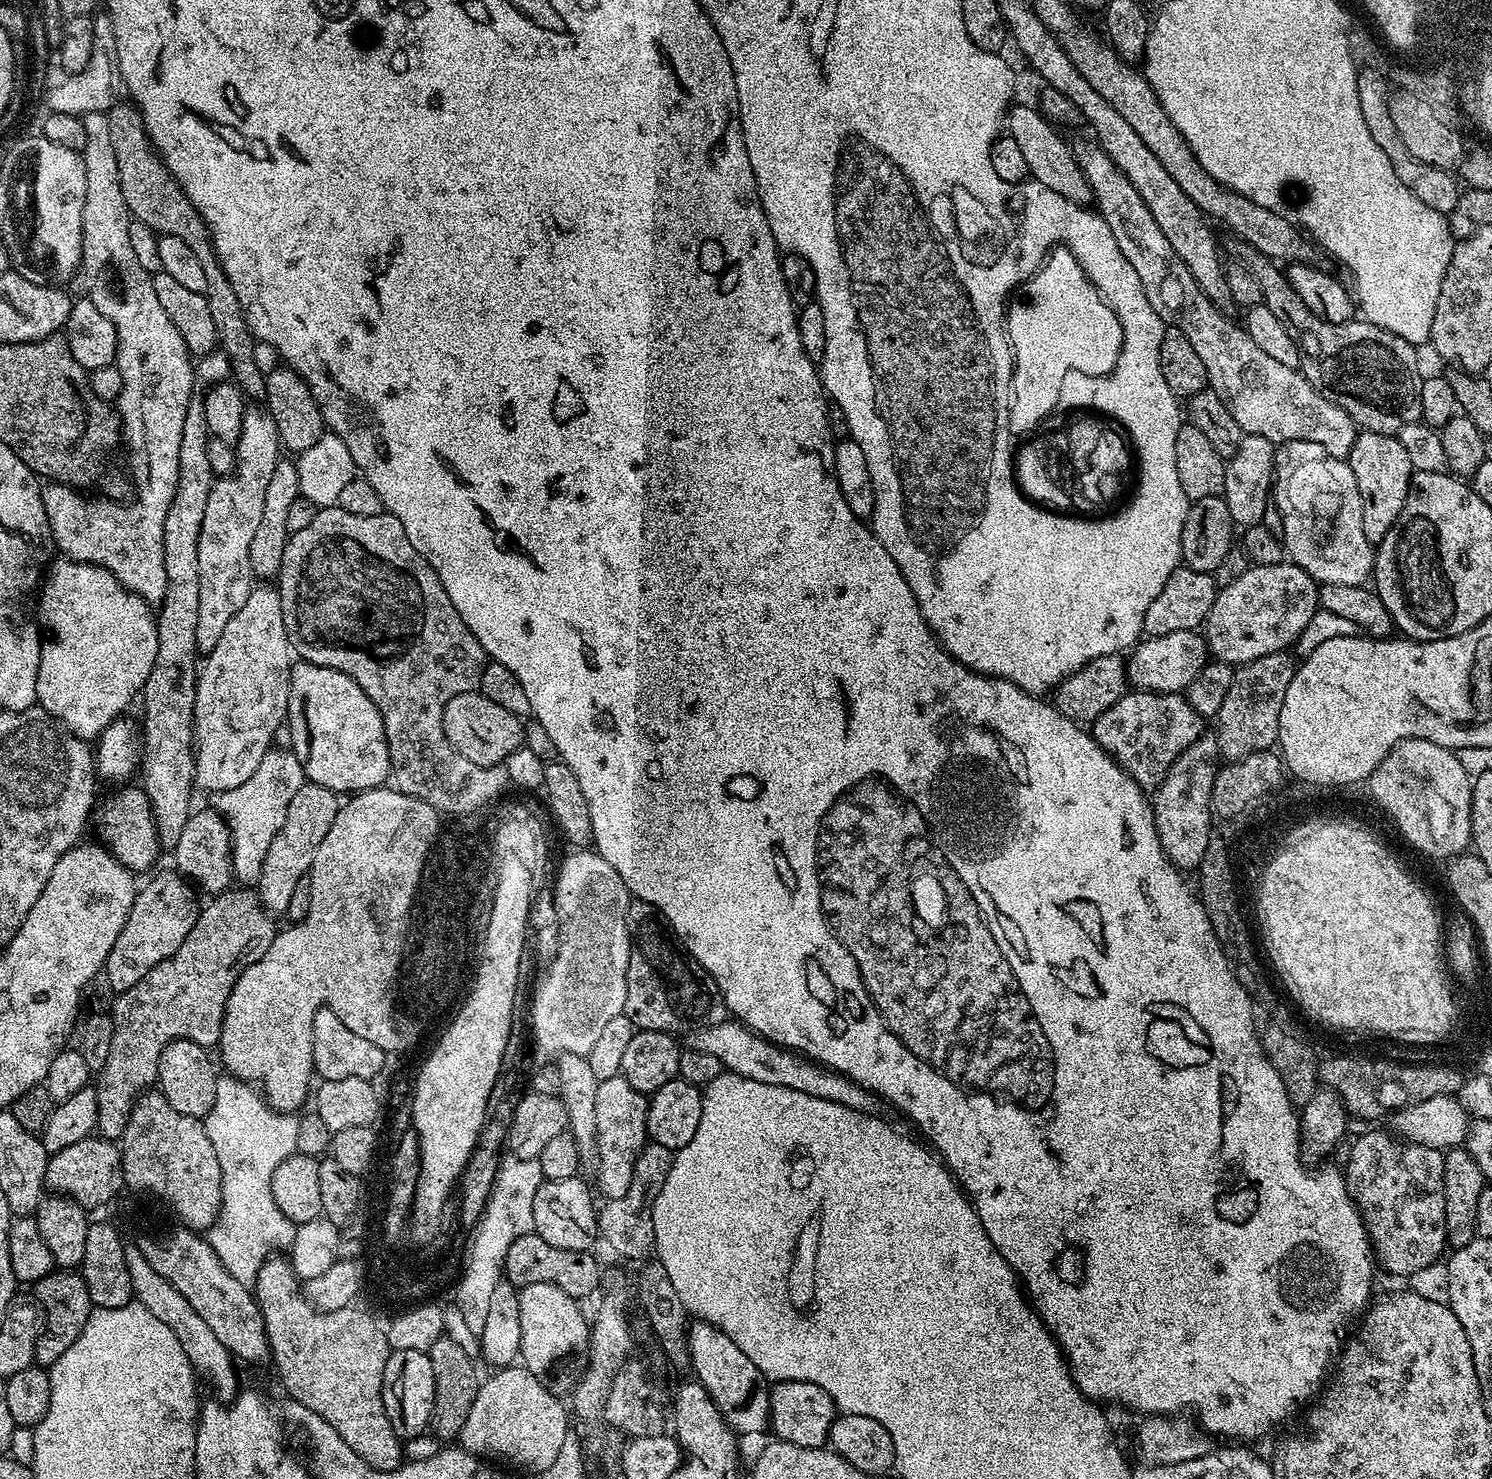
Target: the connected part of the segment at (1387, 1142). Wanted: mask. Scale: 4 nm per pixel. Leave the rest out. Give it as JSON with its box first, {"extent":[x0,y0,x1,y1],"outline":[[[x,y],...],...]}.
{"extent":[1344,1131,1448,1276],"outline":[[[1391,1131],[1364,1132],[1352,1141],[1350,1160],[1344,1172],[1348,1192],[1356,1204],[1372,1243],[1375,1263],[1396,1276],[1412,1276],[1424,1272],[1440,1255],[1445,1255],[1448,1244],[1446,1234],[1446,1202],[1442,1190],[1444,1152],[1438,1148],[1409,1144]]]}

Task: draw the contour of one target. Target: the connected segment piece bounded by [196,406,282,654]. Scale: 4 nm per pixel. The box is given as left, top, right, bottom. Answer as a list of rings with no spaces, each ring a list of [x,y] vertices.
[[[252,406],[245,411],[242,418],[242,432],[234,445],[236,453],[236,468],[231,475],[221,476],[215,481],[210,490],[210,498],[206,502],[206,518],[202,518],[202,534],[198,538],[198,630],[196,631],[196,647],[201,653],[206,654],[214,646],[218,646],[218,638],[222,638],[222,633],[226,631],[226,626],[238,610],[242,610],[242,605],[246,603],[246,598],[252,593],[254,587],[254,577],[250,566],[250,542],[254,538],[255,531],[258,530],[258,521],[262,518],[262,502],[266,502],[266,486],[270,483],[270,474],[274,474],[274,466],[282,458],[282,445],[278,438],[278,426],[274,426],[274,418],[263,407]]]

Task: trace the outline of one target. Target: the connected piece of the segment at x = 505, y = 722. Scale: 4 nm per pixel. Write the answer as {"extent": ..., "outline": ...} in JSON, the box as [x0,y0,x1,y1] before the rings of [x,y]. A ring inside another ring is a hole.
{"extent":[444,690,524,766],"outline":[[[479,690],[463,692],[450,702],[446,702],[444,711],[444,736],[462,754],[462,758],[470,758],[470,762],[478,762],[478,766],[494,766],[503,764],[514,750],[524,743],[524,724],[521,717],[515,716],[502,706],[484,697]]]}

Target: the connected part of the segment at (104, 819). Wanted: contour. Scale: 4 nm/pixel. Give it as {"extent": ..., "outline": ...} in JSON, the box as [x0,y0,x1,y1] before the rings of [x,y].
{"extent":[94,786,162,874],"outline":[[[120,786],[113,796],[104,800],[104,805],[99,808],[94,816],[94,828],[99,843],[111,852],[119,864],[125,864],[128,871],[133,874],[144,872],[156,860],[156,855],[162,852],[161,845],[156,838],[156,819],[152,816],[150,806],[144,789],[139,786]]]}

